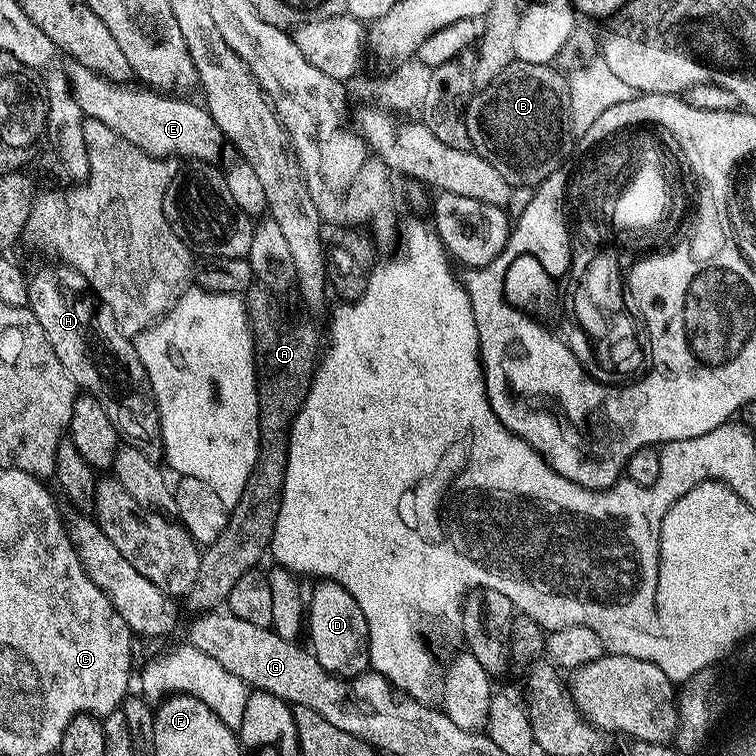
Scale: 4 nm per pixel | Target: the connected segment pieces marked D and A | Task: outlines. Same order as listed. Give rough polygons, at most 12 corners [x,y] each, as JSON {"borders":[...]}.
{"borders":[[[320,580],[306,640],[332,676],[369,671],[368,627],[341,584]],[[264,286],[243,293],[258,376],[260,457],[203,549],[186,597],[225,605],[271,547],[288,429],[322,348],[312,320],[283,328]]]}

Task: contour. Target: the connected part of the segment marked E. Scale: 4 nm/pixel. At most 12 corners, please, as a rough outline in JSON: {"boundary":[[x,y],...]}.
{"boundary":[[81,64],[66,72],[87,119],[152,156],[219,161],[203,103]]}

